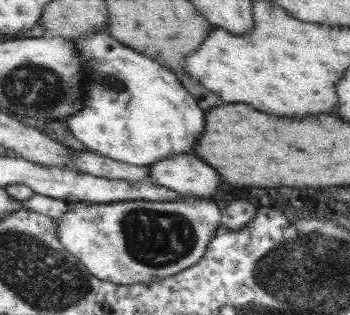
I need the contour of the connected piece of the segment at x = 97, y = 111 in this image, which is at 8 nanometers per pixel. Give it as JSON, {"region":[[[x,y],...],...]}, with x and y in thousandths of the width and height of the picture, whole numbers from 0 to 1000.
{"region":[[[300,89],[300,95],[283,95],[269,108],[249,108],[249,114],[226,114],[226,121],[206,121],[200,130],[209,143],[231,165],[237,200],[243,216],[237,225],[243,238],[243,298],[237,298],[237,340],[223,359],[189,371],[189,378],[171,384],[174,397],[186,400],[191,413],[223,444],[234,451],[234,460],[246,463],[257,479],[280,483],[283,489],[300,492],[317,508],[337,508],[340,514],[360,514],[371,524],[386,527],[429,527],[440,524],[440,514],[474,502],[474,495],[491,495],[491,489],[526,489],[526,483],[543,483],[554,463],[560,463],[560,444],[577,432],[577,413],[583,413],[583,349],[571,349],[560,337],[560,317],[537,298],[537,286],[514,267],[514,257],[497,232],[471,210],[463,210],[454,197],[446,197],[437,184],[337,133]]]}

